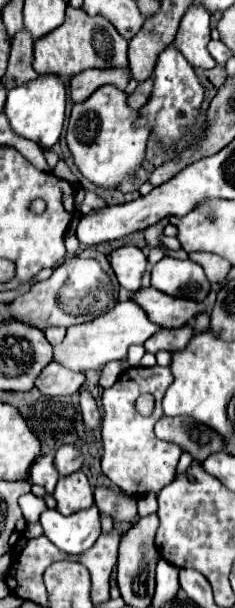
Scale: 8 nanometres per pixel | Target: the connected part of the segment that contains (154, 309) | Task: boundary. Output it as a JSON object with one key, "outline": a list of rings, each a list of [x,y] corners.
{"outline":[[[152,287],[138,289],[136,293],[130,295],[130,299],[136,301],[144,309],[144,313],[148,313],[148,319],[152,323],[166,327],[166,329],[182,327],[192,317],[196,317],[200,311],[206,309],[204,303],[170,297],[170,295],[164,295]]]}

